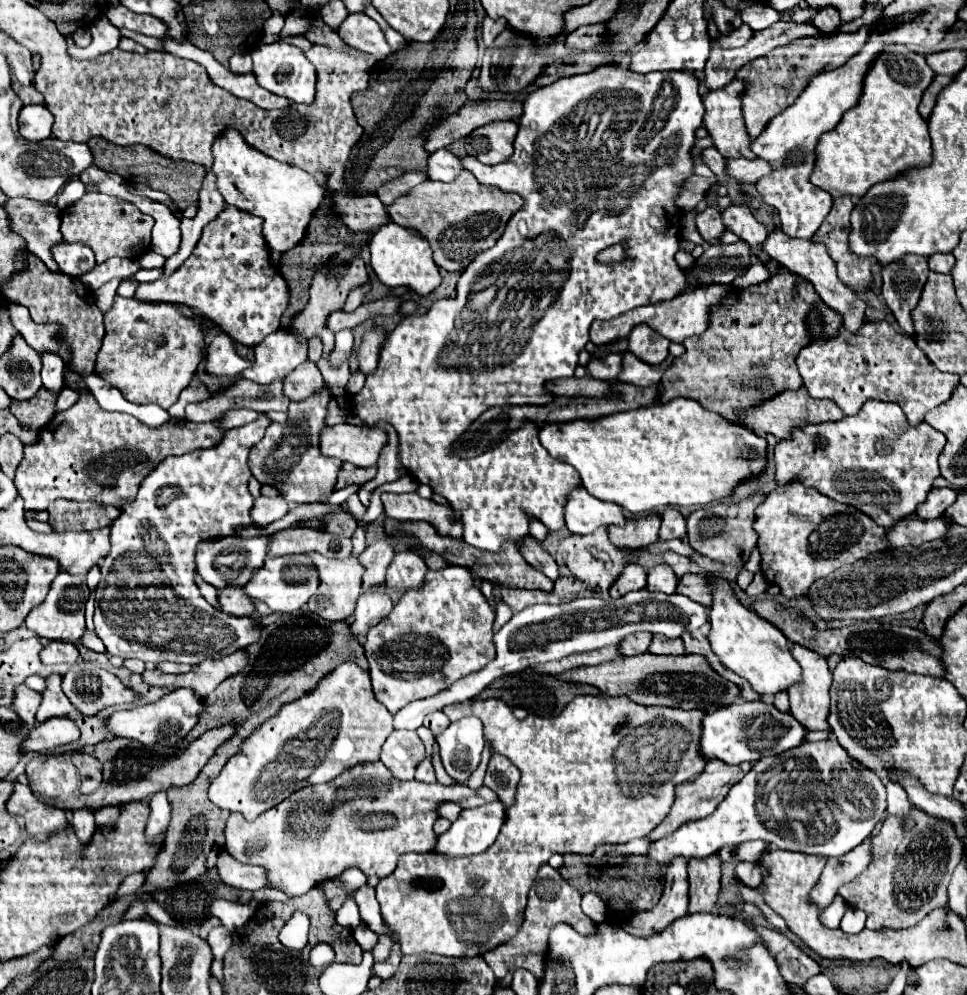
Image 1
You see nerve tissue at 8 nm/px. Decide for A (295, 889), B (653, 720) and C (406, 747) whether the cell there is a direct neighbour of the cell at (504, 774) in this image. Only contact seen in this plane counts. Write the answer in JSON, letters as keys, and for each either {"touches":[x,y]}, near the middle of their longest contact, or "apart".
{"A":{"touches":[491,790]},"B":{"touches":[519,777]},"C":"apart"}

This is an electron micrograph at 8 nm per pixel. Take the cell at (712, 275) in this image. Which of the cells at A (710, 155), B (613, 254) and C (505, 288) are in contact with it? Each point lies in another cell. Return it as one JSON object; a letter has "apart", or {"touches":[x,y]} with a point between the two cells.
{"A":"apart","B":"apart","C":{"touches":[688,279]}}

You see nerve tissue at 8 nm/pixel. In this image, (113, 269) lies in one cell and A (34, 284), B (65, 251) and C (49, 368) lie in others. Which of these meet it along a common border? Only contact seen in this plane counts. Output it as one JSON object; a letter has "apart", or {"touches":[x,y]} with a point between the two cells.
{"A":{"touches":[84,286]},"B":{"touches":[88,270]},"C":"apart"}

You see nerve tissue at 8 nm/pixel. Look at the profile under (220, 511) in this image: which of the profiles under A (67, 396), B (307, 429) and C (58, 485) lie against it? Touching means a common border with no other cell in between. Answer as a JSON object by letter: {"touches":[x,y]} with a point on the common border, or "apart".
{"A":"apart","B":{"touches":[251,449]},"C":{"touches":[166,458]}}

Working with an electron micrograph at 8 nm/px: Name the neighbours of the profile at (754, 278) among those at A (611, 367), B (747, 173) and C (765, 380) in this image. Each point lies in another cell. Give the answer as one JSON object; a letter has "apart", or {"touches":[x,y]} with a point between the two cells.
{"A":"apart","B":"apart","C":{"touches":[755,284]}}

